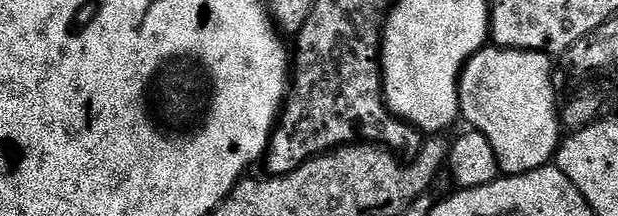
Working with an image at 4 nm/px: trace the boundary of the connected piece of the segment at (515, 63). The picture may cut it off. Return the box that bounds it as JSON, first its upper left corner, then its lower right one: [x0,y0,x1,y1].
[459,44,561,175]

